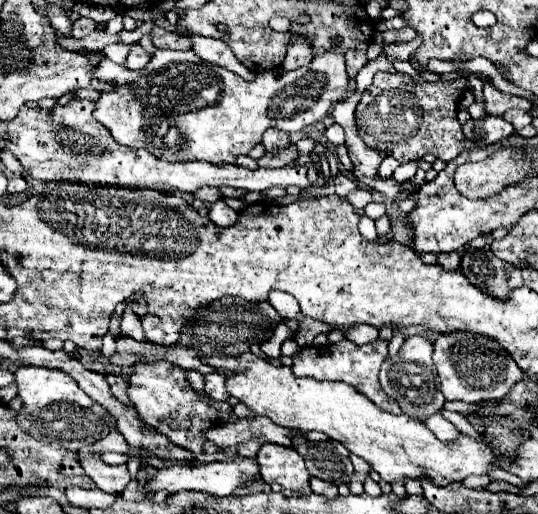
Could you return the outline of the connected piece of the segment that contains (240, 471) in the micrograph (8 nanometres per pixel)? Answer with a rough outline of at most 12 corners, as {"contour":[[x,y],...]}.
{"contour":[[232,458],[158,470],[140,490],[230,496],[252,484],[256,460]]}

